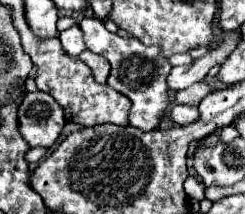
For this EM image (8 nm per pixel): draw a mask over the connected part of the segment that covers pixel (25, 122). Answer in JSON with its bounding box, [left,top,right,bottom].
[18,92,64,148]

